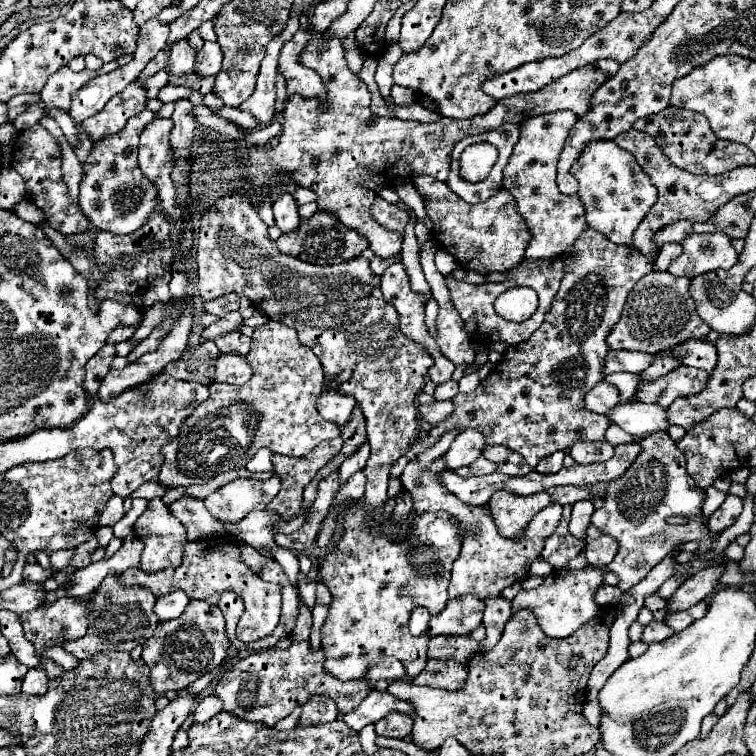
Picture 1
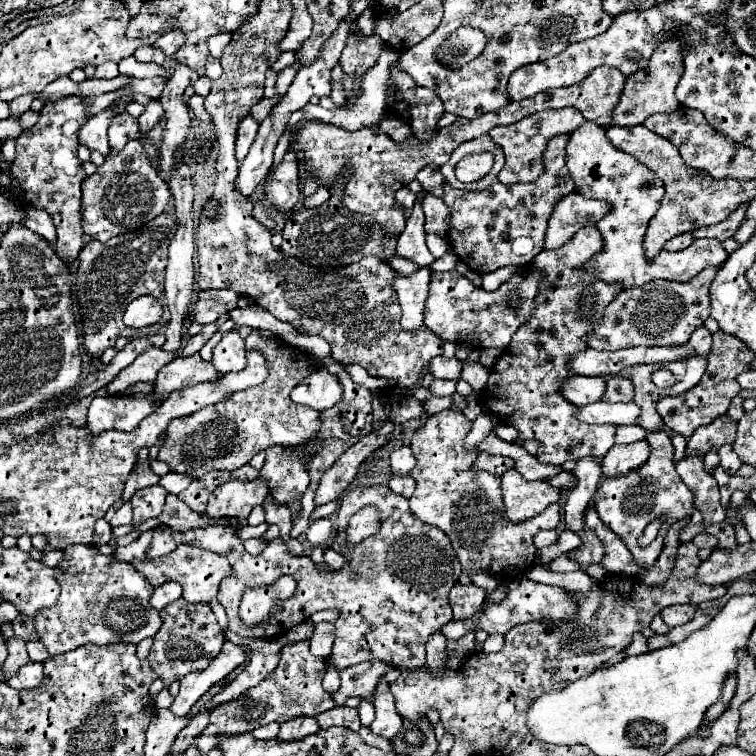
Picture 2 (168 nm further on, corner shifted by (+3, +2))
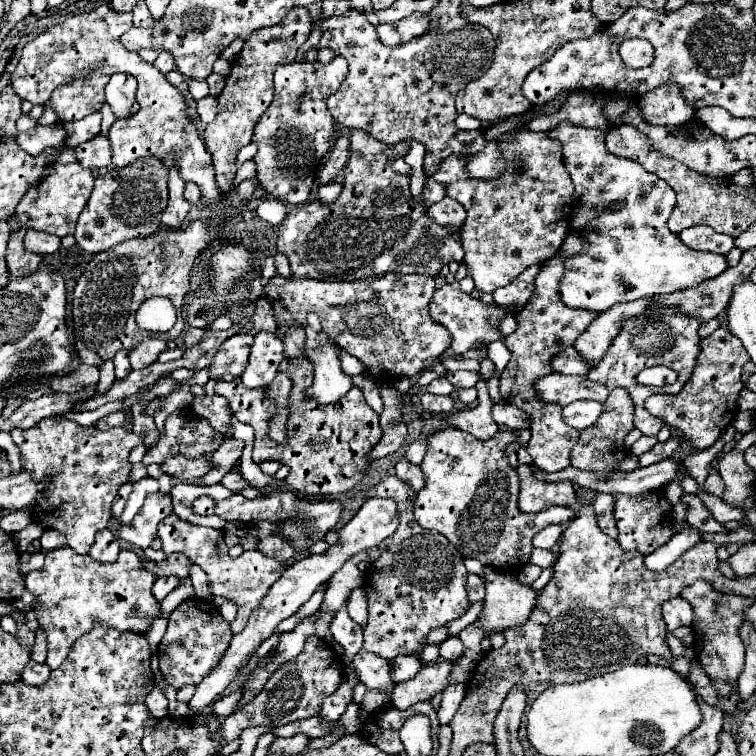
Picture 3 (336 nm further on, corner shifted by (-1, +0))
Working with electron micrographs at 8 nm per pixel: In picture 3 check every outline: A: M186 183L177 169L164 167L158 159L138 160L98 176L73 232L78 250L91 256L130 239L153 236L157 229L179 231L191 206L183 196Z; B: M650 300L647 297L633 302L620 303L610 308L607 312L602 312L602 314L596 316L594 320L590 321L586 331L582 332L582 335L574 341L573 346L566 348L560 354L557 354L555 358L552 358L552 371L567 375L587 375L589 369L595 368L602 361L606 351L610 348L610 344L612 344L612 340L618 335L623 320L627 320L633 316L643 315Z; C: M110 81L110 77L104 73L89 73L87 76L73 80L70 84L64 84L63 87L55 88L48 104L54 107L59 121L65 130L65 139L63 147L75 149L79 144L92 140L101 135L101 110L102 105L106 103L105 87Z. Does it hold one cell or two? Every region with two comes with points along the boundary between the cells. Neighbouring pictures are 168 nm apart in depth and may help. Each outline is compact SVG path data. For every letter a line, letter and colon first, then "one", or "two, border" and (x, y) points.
A: two, border (169, 169), (167, 179), (168, 199), (159, 218), (160, 228)
B: two, border (572, 347), (579, 353), (589, 368)
C: two, border (100, 113), (94, 112), (81, 119), (62, 123)

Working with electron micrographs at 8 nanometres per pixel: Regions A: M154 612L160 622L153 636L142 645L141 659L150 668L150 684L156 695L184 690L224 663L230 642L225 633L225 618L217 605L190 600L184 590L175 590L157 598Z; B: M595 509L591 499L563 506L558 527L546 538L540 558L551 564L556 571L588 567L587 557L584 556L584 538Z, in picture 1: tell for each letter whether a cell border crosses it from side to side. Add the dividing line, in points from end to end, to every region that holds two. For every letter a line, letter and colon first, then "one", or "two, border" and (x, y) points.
A: two, border (190, 600), (177, 617), (160, 621)
B: two, border (572, 505), (567, 528), (573, 535), (583, 539)

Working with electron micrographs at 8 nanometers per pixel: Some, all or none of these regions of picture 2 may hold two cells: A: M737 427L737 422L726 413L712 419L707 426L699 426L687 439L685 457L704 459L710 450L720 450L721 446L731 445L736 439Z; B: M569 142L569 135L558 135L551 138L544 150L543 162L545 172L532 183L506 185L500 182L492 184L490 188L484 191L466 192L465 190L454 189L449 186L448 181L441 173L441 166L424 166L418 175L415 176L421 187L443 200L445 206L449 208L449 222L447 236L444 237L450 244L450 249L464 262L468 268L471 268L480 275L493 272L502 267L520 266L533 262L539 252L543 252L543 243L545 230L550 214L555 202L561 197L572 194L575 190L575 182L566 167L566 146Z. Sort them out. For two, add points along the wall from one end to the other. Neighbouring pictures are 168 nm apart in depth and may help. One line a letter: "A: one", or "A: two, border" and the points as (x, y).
A: one
B: one

